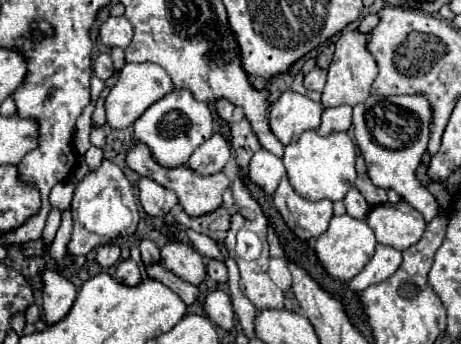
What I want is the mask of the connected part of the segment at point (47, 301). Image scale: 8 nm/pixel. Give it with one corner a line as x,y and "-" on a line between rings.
42,270
42,308
44,308
44,320
46,324
56,324
60,316
68,314
68,308
72,308
76,298
76,286
64,278
58,270

